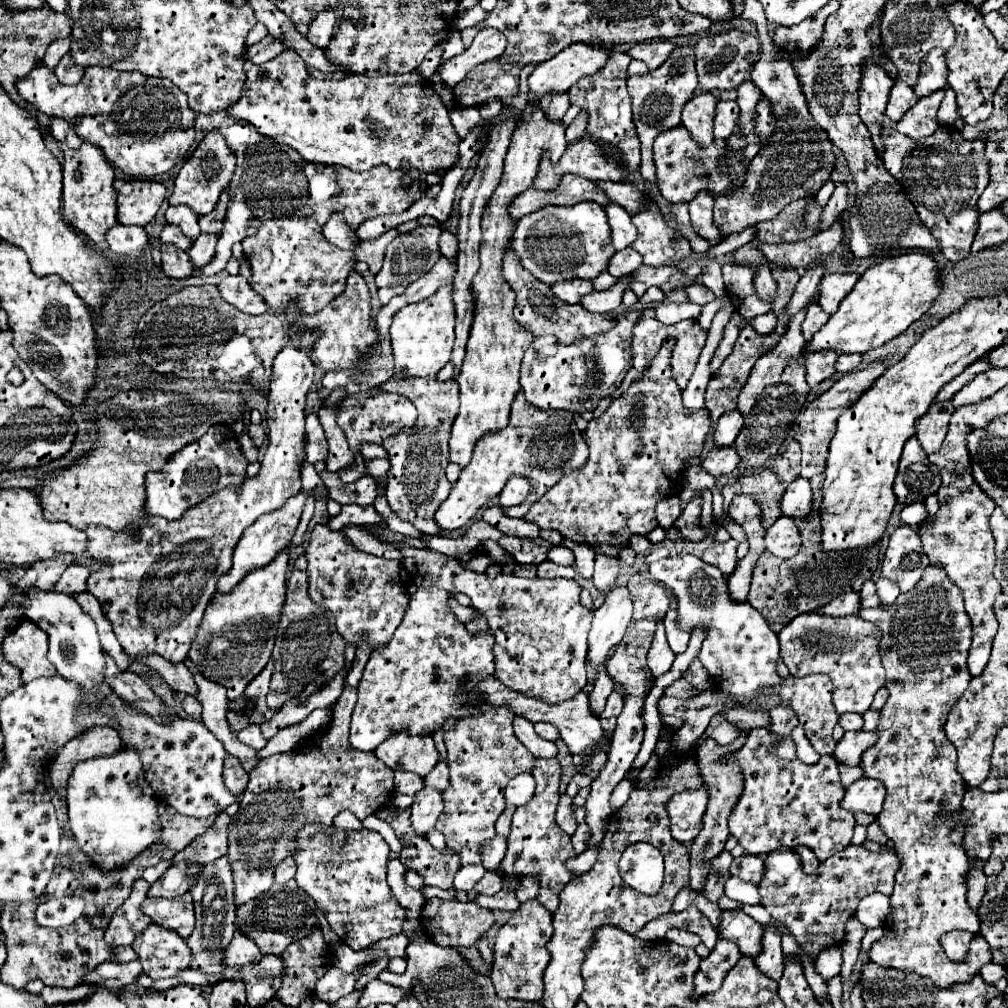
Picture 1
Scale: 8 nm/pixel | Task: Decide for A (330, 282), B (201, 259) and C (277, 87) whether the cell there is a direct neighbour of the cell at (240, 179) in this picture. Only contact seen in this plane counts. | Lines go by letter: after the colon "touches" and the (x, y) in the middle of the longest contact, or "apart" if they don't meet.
A: touches (284, 217)
B: touches (214, 254)
C: touches (300, 154)

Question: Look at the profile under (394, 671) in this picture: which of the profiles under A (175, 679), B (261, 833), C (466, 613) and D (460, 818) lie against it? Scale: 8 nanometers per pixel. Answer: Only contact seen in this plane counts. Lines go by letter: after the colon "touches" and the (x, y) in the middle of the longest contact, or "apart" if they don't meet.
A: apart
B: touches (354, 746)
C: touches (453, 611)
D: touches (505, 708)

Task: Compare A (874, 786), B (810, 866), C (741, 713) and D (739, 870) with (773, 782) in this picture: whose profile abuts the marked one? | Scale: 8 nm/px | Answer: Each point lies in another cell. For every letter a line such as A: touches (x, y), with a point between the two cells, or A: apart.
A: touches (842, 806)
B: touches (808, 849)
C: touches (758, 728)
D: touches (754, 854)

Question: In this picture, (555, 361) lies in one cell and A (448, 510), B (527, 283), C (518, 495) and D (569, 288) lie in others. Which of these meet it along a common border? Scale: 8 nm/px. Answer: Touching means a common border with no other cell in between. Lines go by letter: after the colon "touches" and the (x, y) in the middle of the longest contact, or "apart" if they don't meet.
A: touches (540, 408)
B: touches (556, 339)
C: apart
D: apart

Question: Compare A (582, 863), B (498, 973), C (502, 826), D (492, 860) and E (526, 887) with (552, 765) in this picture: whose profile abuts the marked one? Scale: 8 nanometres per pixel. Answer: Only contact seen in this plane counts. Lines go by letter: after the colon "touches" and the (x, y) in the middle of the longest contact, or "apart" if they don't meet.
A: touches (569, 868)
B: touches (543, 906)
C: touches (511, 821)
D: touches (503, 855)
E: touches (537, 883)

